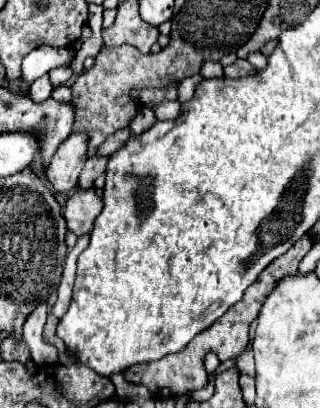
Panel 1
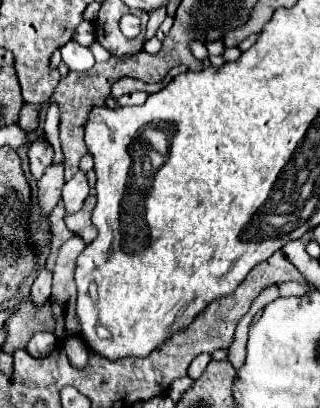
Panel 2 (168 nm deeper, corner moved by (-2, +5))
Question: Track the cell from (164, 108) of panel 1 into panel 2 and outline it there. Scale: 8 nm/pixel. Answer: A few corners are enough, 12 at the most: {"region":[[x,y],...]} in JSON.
{"region":[[146,92],[120,96],[120,106],[138,106],[148,98]]}

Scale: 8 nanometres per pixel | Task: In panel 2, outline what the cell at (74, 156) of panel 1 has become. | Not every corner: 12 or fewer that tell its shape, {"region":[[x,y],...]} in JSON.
{"region":[[52,164],[38,182],[40,216],[62,198],[64,166]]}

